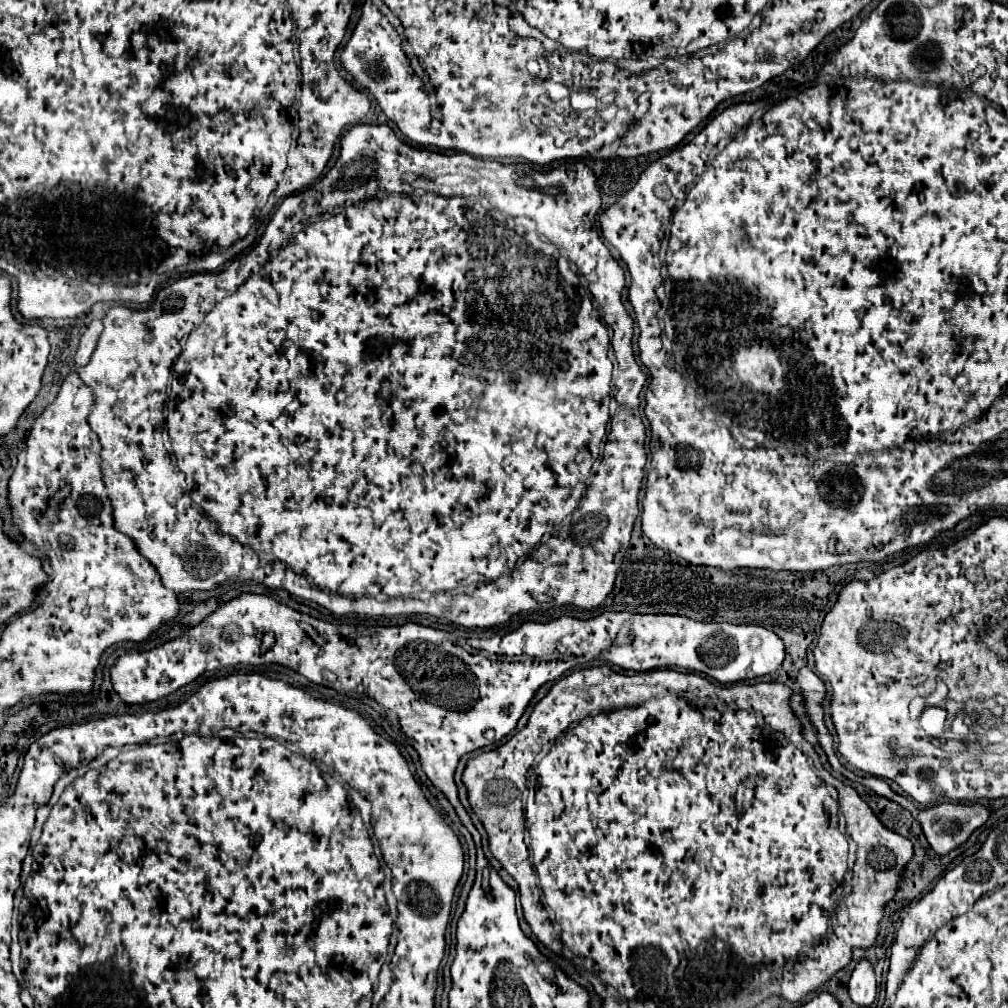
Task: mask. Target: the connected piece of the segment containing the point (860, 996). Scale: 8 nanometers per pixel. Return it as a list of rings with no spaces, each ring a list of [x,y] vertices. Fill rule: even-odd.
[[[860,959],[858,965],[852,971],[850,977],[850,997],[854,1003],[858,1005],[872,1005],[876,999],[876,975],[874,975],[874,967],[868,959]]]

